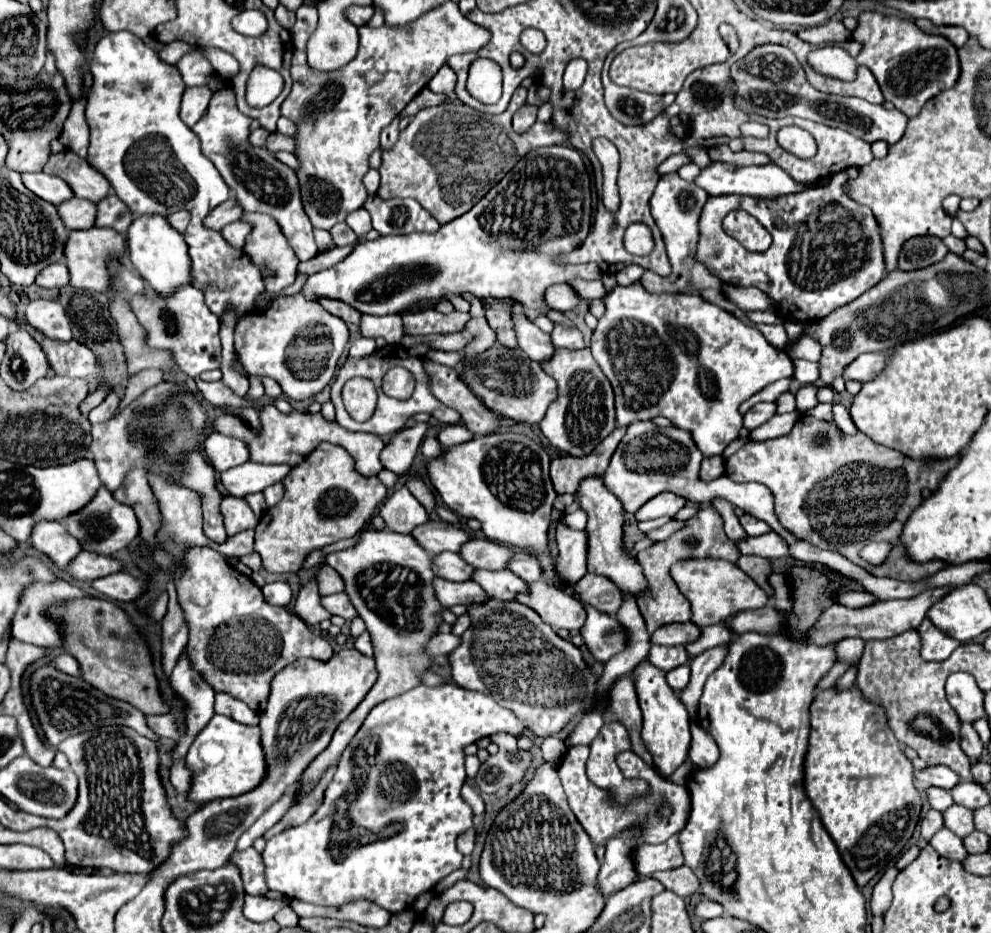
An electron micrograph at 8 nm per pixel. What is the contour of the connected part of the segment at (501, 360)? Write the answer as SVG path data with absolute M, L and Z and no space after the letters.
M504 345L486 349L478 359L474 359L466 371L466 383L484 399L490 409L530 425L538 425L544 419L548 405L556 399L556 383L544 373L540 363L528 359L524 351L508 349Z

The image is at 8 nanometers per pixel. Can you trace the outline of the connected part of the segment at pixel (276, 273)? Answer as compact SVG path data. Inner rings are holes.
M244 213L242 221L252 225L252 231L244 243L244 251L248 251L248 255L260 263L260 267L268 267L268 271L272 271L272 275L264 281L266 291L278 293L292 285L300 261L292 253L278 223L264 213Z

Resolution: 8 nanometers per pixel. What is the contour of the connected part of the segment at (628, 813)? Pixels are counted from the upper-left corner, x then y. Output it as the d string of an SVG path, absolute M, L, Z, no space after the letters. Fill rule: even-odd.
M586 745L568 747L568 751L564 753L564 757L560 759L562 765L558 765L556 771L558 771L558 777L562 781L562 787L564 787L566 795L568 795L568 803L570 803L576 819L580 821L580 825L584 827L584 831L590 835L590 839L592 839L592 843L596 847L598 845L604 847L608 843L608 839L612 839L618 833L628 831L628 829L630 831L636 831L636 839L640 843L658 845L658 843L664 843L666 839L670 839L674 833L678 833L686 825L688 809L690 809L688 789L686 787L680 787L680 785L674 785L674 783L662 779L640 757L636 757L632 751L622 751L620 755L616 755L616 763L622 769L624 777L628 777L628 779L634 779L634 777L646 779L650 783L650 793L646 797L630 803L626 809L618 809L618 807L608 805L608 795L604 791L600 791L598 787L594 787L588 781L588 777L584 773L586 757L588 757L588 747ZM664 803L672 807L672 813L668 817L662 817L660 815L660 809L662 809Z

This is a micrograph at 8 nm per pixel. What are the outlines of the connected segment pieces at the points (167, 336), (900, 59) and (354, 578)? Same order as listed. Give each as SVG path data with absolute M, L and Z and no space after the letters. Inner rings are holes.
M182 287L172 299L160 299L148 289L146 295L136 295L132 299L132 311L148 331L148 345L156 349L170 349L180 371L184 371L186 375L198 377L204 371L220 367L220 321L216 319L216 315L212 315L212 311L208 311L204 293L200 293L198 289Z
M862 13L852 39L862 43L862 51L856 59L872 71L884 99L894 103L894 107L910 119L920 113L930 97L952 87L960 75L956 47L944 37L922 33L910 19Z
M368 529L360 533L354 547L326 555L324 563L340 573L346 585L346 595L350 597L358 615L364 619L368 633L372 635L378 681L368 691L364 701L338 725L332 743L306 767L296 789L298 801L308 795L308 791L312 791L312 787L316 787L320 781L320 775L324 775L324 771L338 761L372 707L420 685L418 675L430 669L428 653L422 649L422 645L436 633L436 625L440 623L436 613L442 611L432 589L432 557L410 535L400 535L390 529ZM402 659L410 661L410 675L400 671L398 677L398 663Z

